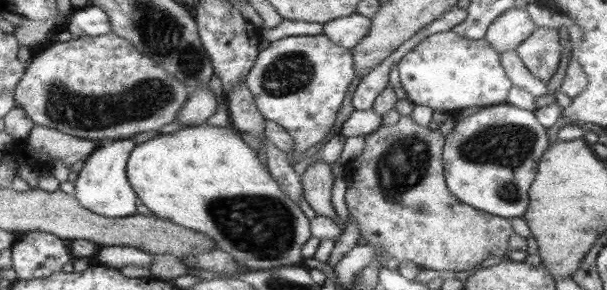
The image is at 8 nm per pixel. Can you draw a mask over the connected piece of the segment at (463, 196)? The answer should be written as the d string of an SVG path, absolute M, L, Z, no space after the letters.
M499 104L462 113L455 126L444 137L444 180L451 195L461 203L479 211L489 212L502 218L522 218L527 207L527 189L535 181L535 169L548 149L547 133L533 111L521 110L511 104Z

